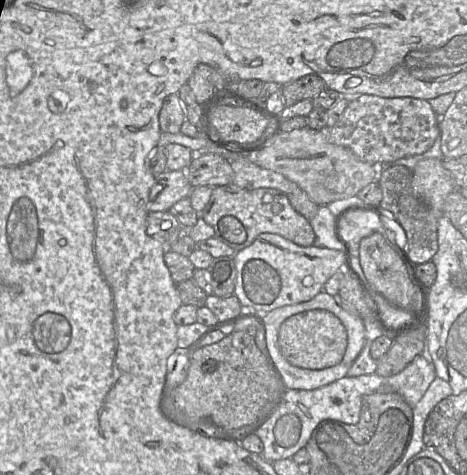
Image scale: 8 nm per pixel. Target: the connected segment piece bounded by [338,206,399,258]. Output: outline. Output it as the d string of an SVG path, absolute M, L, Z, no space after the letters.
M347 208L338 216L340 237L349 244L352 258L359 256L359 244L362 238L374 232L382 234L389 242L396 244L396 233L385 228L380 217L366 209Z

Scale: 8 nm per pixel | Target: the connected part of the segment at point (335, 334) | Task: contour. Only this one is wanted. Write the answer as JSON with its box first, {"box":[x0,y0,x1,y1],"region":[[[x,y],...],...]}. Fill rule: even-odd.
{"box":[278,309,347,369],"region":[[[314,309],[287,318],[278,331],[278,346],[292,365],[306,369],[324,369],[339,364],[347,348],[347,331],[333,313]]]}

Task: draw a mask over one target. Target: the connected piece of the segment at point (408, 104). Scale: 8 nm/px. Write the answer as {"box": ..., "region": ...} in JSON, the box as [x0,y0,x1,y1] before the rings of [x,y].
{"box":[326,95,440,164],"region":[[[361,95],[349,101],[338,122],[326,129],[329,142],[350,149],[371,164],[392,162],[428,151],[440,136],[440,117],[426,99]]]}

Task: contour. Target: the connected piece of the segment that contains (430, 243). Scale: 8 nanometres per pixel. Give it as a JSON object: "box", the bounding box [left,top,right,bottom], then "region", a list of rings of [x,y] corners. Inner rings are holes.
{"box":[380,165,438,264],"region":[[[403,165],[387,166],[380,175],[382,189],[380,206],[391,213],[405,231],[404,252],[413,264],[422,264],[432,260],[438,251],[438,219],[433,215],[428,203],[413,189],[413,170]]]}

